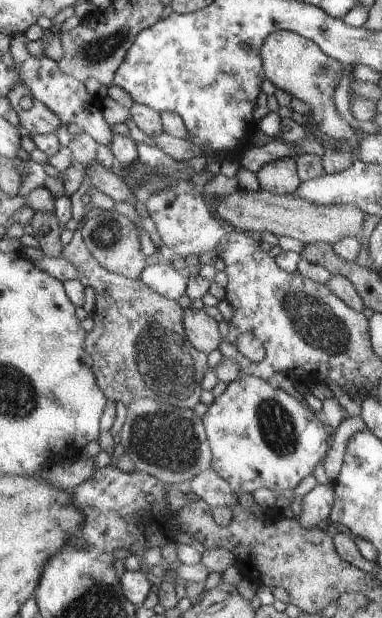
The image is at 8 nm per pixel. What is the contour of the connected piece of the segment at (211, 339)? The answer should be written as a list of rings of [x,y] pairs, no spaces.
[[[203,308],[184,309],[183,327],[186,338],[199,352],[209,354],[217,349],[223,340],[219,334],[218,322],[209,316]]]

